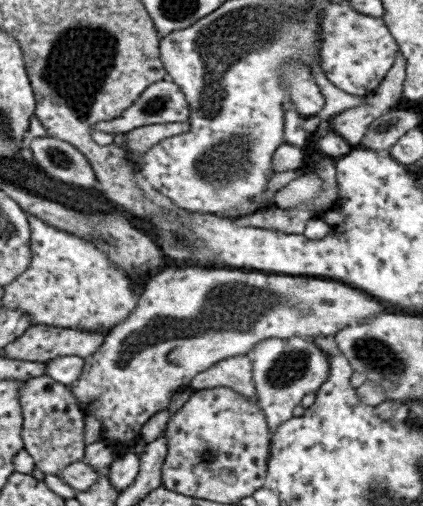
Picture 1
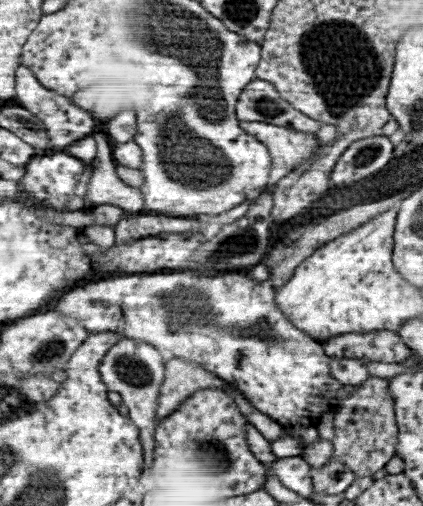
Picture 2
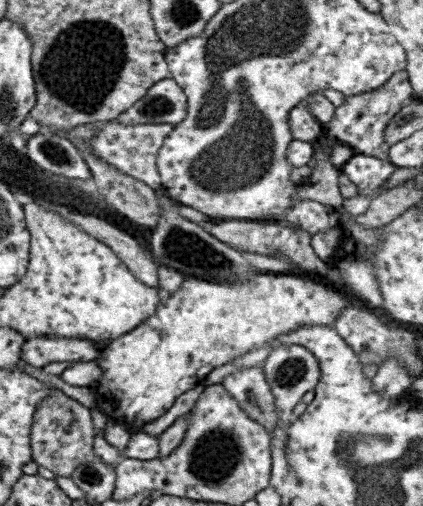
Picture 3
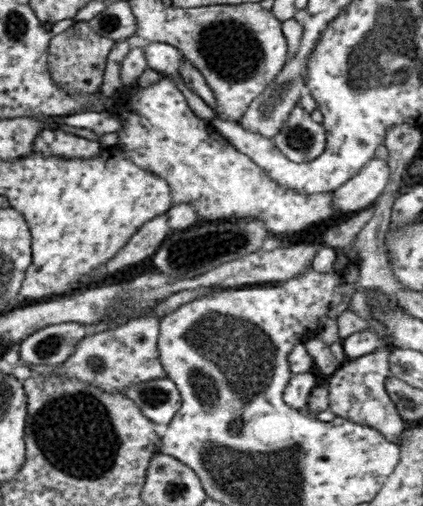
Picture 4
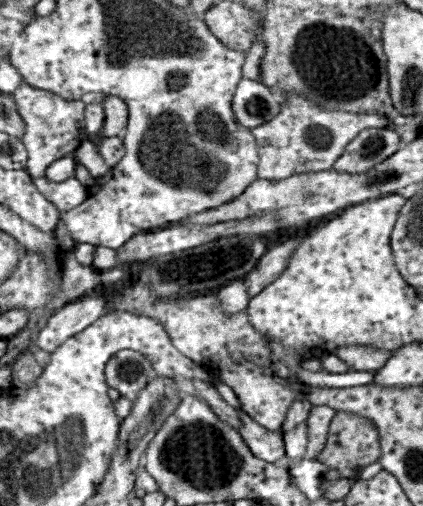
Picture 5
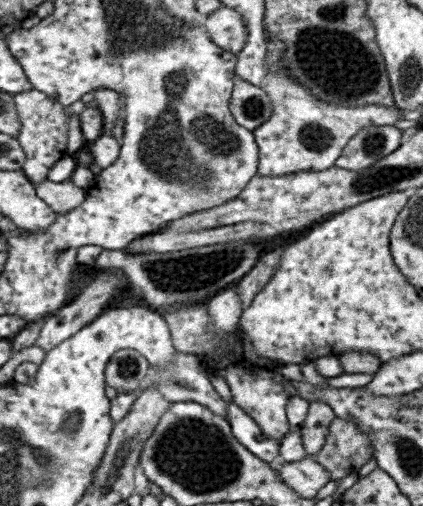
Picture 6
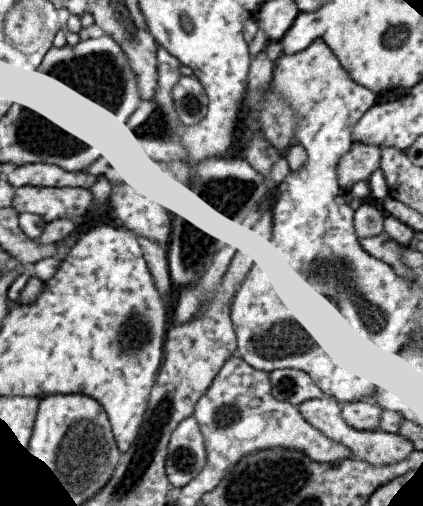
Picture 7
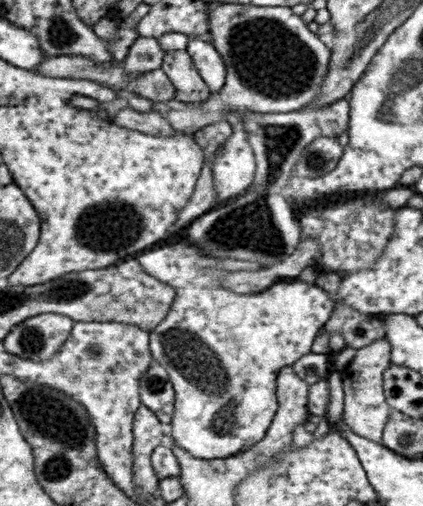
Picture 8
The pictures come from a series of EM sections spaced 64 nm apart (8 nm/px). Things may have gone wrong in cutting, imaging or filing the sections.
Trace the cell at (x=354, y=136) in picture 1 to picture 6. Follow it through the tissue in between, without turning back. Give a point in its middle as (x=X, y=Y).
(x=44, y=135)

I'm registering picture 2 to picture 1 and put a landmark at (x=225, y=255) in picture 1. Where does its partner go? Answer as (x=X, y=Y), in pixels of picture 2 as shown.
(x=197, y=255)

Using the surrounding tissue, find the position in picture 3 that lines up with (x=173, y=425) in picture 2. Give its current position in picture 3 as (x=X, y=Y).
(x=249, y=425)

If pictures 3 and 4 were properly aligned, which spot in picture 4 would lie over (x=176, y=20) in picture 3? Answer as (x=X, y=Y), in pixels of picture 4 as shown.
(x=164, y=484)

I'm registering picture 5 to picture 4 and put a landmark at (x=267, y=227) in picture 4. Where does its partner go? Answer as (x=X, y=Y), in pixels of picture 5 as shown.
(x=158, y=282)

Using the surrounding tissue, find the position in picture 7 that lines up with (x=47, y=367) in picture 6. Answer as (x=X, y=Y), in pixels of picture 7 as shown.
(x=237, y=47)

